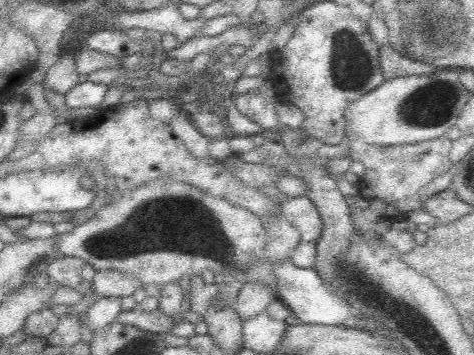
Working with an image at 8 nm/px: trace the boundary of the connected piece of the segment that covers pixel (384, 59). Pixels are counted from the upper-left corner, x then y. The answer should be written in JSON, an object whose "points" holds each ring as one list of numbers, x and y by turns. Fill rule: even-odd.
{"points":[[391,44,383,46,380,50,380,64,385,79,397,79,405,76,431,75,435,68,431,64,423,64,419,60,409,60,407,56,397,52]]}

